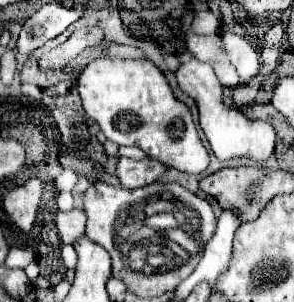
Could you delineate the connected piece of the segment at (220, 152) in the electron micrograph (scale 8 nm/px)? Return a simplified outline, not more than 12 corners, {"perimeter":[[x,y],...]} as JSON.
{"perimeter":[[184,52],[174,72],[216,158],[266,162],[276,132],[226,106],[210,64]]}

